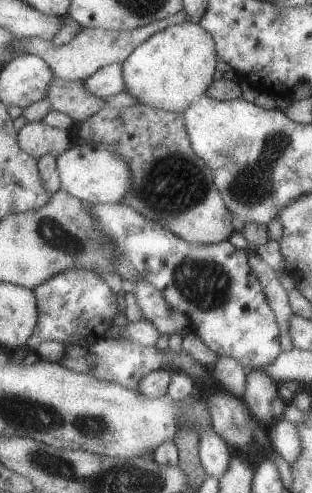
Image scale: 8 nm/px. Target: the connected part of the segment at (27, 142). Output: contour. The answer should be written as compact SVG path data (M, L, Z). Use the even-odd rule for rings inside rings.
M43 122L26 123L17 133L17 141L21 149L37 161L48 153L58 157L72 145L69 131L53 128Z

